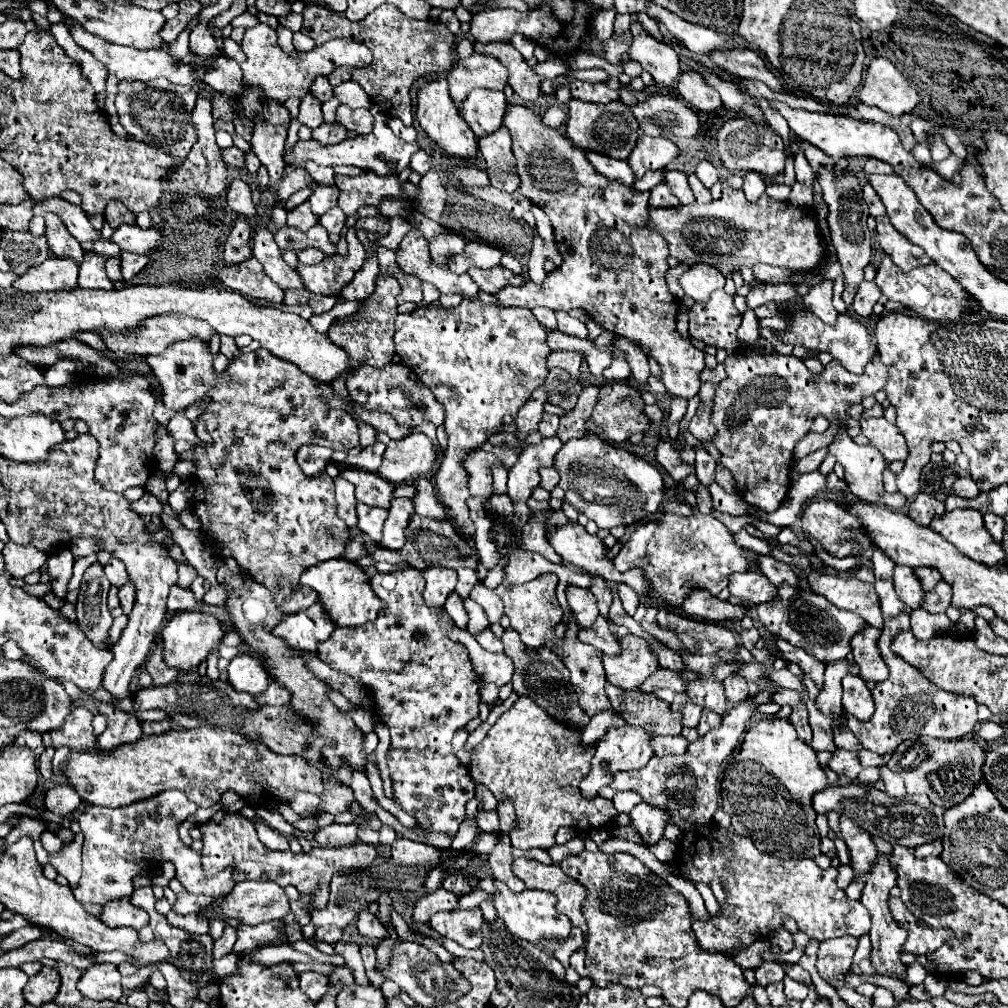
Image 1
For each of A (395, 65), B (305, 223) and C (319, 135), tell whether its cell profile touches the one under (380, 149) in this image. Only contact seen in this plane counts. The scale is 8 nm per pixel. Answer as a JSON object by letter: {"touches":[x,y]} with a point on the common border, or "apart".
{"A":{"touches":[380,109]},"B":"apart","C":{"touches":[326,145]}}

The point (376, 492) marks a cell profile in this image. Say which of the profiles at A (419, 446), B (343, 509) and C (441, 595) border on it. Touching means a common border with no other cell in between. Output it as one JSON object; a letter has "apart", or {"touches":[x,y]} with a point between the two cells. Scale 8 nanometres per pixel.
{"A":{"touches":[385,479]},"B":{"touches":[352,485]},"C":"apart"}

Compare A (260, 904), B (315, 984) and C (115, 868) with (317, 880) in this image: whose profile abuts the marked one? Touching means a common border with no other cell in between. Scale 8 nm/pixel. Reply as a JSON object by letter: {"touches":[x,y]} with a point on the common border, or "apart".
{"A":{"touches":[261,880]},"B":"apart","C":{"touches":[216,874]}}

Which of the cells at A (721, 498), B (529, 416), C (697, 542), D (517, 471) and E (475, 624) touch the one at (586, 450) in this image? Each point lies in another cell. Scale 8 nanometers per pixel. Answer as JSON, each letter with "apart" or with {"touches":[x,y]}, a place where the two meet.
{"A":"apart","B":"apart","C":{"touches":[657,509]},"D":{"touches":[556,454]},"E":"apart"}

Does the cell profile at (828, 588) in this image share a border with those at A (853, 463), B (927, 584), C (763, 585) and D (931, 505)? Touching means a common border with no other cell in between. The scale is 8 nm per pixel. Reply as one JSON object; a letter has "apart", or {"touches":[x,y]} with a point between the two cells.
{"A":"apart","B":"apart","C":"apart","D":"apart"}

